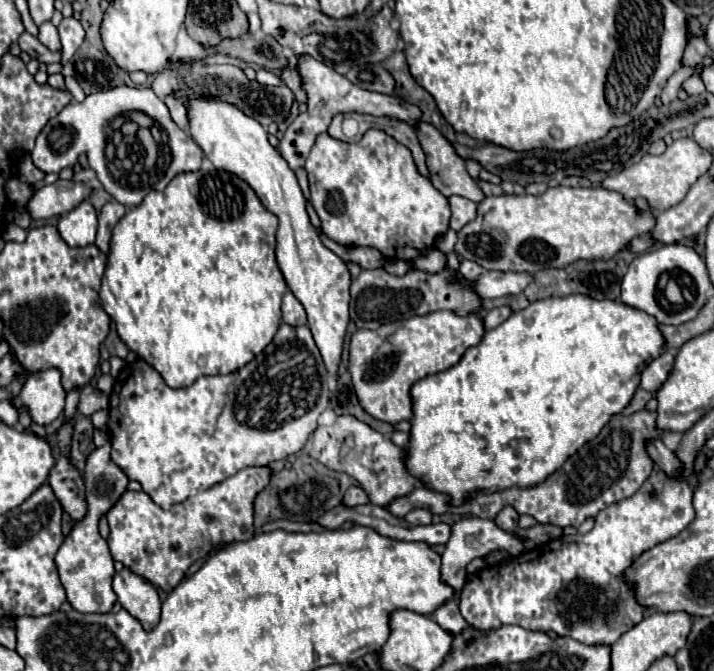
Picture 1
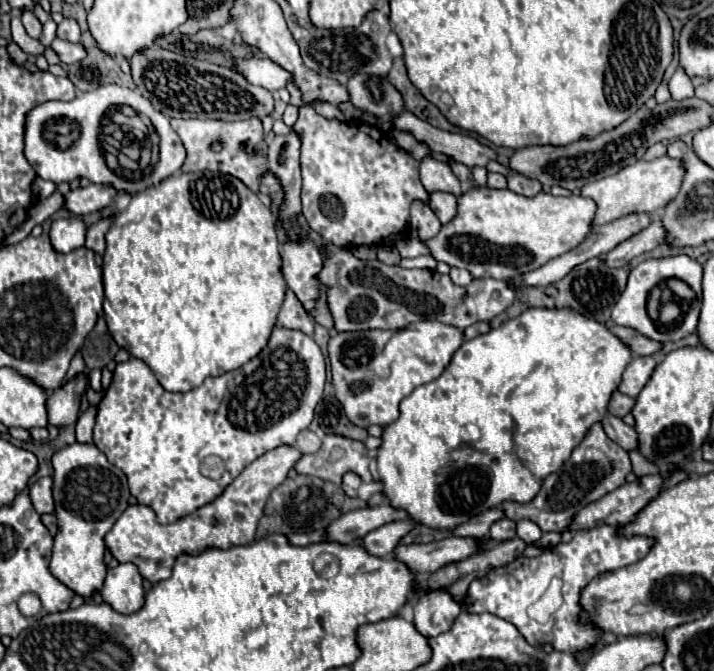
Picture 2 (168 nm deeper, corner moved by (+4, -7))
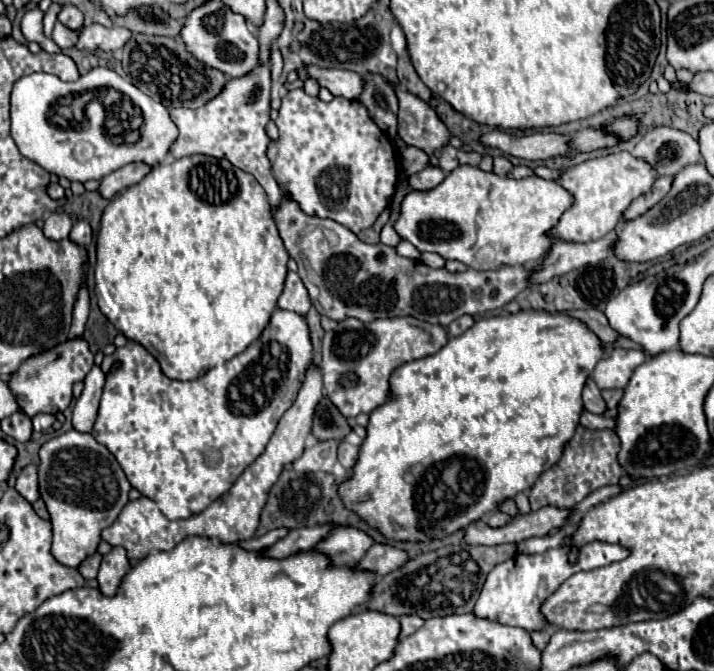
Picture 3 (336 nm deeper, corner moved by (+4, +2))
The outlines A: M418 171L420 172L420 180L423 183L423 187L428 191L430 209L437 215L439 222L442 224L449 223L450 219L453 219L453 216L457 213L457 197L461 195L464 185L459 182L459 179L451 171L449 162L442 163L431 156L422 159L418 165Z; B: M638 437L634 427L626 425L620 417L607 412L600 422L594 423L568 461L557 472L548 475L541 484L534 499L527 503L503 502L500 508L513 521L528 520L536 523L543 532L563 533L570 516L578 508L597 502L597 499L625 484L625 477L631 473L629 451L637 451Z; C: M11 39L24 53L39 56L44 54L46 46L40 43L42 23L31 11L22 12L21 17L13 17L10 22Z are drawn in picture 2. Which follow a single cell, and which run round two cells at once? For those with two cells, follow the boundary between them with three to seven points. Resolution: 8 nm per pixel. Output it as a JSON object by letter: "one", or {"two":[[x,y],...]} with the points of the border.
{"A":{"two":[[428,192],[442,190],[457,196]]},"B":{"two":[[600,422],[604,432],[628,451]]},"C":{"two":[[21,17],[24,30],[38,40]]}}

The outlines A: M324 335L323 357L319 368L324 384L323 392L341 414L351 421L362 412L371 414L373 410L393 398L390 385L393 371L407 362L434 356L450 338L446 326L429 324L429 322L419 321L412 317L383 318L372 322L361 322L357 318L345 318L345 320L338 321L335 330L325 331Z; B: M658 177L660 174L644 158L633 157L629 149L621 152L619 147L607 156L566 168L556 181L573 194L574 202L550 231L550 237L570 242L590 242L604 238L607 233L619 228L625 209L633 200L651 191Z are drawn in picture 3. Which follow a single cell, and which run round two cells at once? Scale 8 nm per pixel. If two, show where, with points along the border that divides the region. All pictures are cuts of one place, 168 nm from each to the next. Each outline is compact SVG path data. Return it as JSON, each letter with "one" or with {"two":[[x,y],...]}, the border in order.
{"A":"one","B":"one"}

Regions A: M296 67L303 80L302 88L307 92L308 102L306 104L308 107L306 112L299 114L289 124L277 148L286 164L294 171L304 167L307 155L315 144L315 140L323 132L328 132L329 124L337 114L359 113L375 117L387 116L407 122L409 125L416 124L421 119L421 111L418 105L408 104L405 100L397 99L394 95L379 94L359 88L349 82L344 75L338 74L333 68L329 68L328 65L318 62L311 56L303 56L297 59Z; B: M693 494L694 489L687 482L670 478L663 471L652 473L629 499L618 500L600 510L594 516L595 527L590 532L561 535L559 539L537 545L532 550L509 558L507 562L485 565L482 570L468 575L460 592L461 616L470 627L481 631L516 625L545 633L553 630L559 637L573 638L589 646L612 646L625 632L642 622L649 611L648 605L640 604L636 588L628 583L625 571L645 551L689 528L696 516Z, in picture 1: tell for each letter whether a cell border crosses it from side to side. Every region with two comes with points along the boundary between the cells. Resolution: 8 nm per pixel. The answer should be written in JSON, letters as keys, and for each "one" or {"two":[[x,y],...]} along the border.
{"A":"one","B":"one"}

